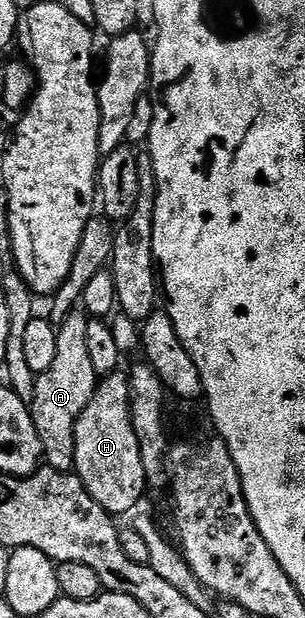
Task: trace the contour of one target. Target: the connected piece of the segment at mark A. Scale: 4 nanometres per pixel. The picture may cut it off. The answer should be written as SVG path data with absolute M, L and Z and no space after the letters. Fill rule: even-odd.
M77 310L57 324L56 357L49 369L35 378L34 396L28 405L36 433L40 433L45 466L68 472L73 472L76 461L76 421L100 382L88 353L88 316L85 310Z

